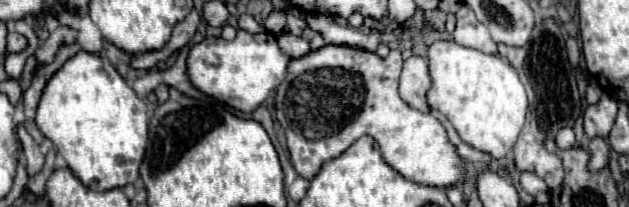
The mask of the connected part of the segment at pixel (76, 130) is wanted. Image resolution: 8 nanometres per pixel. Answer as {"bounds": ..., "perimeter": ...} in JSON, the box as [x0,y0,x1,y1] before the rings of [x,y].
{"bounds":[38,51,148,191],"perimeter":[[[86,51],[76,53],[48,81],[38,105],[38,129],[54,143],[68,167],[92,191],[124,187],[140,177],[140,163],[148,143],[146,103],[128,87],[107,58]]]}

